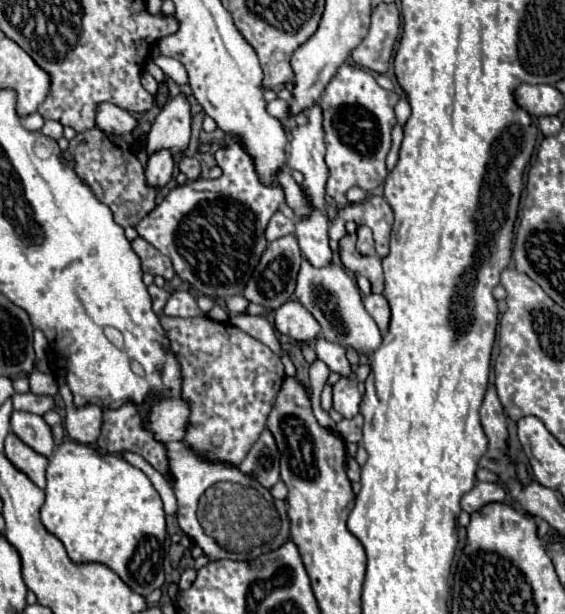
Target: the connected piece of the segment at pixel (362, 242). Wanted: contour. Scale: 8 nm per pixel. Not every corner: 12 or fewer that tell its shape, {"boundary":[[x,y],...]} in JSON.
{"boundary":[[369,227],[357,231],[357,251],[375,255],[373,235]]}

